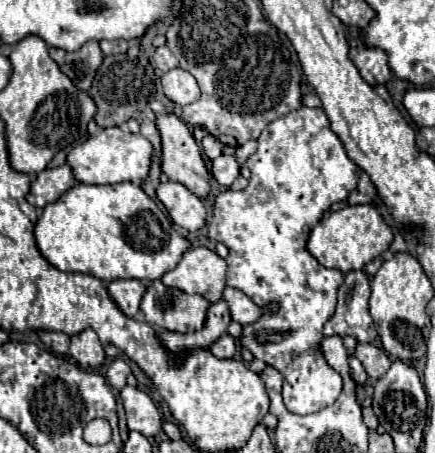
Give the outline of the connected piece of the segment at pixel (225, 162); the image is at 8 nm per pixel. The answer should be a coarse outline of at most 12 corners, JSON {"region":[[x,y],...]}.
{"region":[[235,156],[215,158],[211,174],[221,186],[239,176]]}

